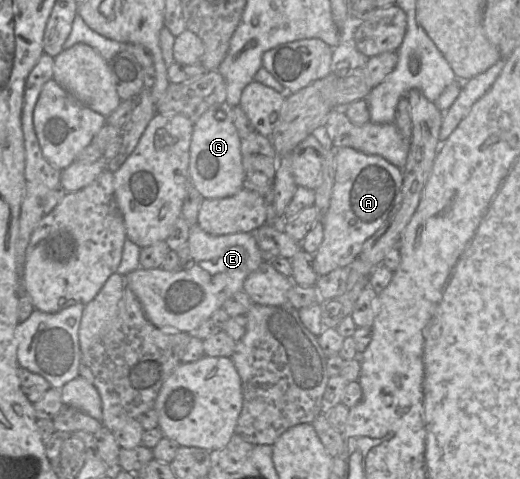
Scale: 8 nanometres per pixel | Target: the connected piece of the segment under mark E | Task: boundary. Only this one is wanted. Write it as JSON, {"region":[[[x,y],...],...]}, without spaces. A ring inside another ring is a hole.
{"region":[[[196,223],[190,226],[188,246],[190,260],[176,270],[140,267],[126,275],[126,287],[138,297],[148,320],[167,332],[193,333],[229,297],[244,291],[244,281],[263,262],[252,233],[211,235]]]}

